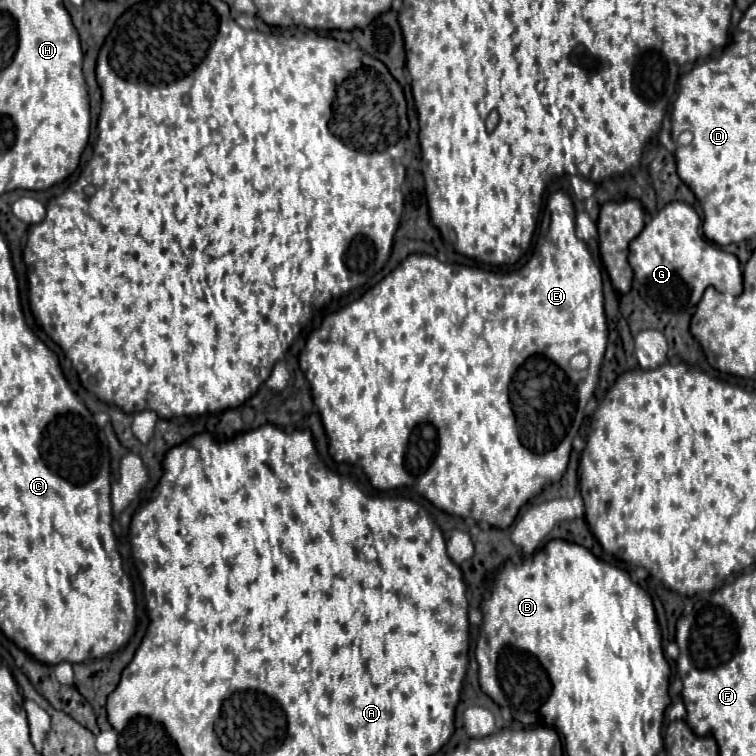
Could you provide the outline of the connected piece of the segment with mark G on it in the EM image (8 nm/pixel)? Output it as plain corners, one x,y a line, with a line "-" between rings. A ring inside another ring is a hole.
670,202
666,204
638,234
630,244
630,266
634,270
634,278
638,282
638,292
642,300
658,310
658,312
674,312
674,314
694,314
694,308
702,300
702,294
708,286
714,286
722,294
740,296
742,294
742,266
738,258
730,252
720,250
716,244
704,238
702,220
696,210
686,202

